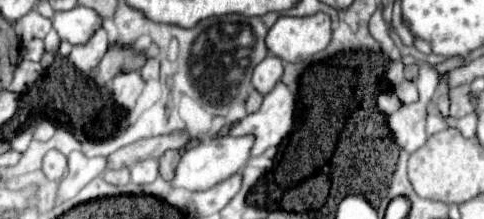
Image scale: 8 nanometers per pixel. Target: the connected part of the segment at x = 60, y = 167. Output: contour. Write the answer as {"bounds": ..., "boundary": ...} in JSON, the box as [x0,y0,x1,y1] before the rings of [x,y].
{"bounds":[43,151,67,179],"boundary":[[[49,151],[43,157],[43,173],[49,179],[61,179],[65,171],[67,171],[67,157],[61,155],[59,151]]]}

